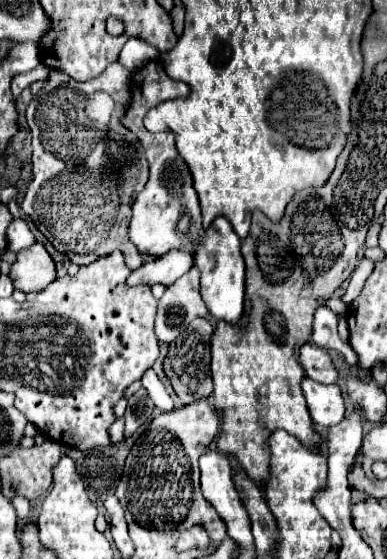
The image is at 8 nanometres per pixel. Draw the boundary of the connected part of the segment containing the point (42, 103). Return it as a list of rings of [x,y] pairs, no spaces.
[[[116,61],[98,76],[98,81],[94,81],[94,89],[84,93],[78,87],[88,81],[74,82],[60,71],[50,71],[46,85],[32,97],[26,111],[26,123],[32,137],[32,181],[20,209],[34,221],[38,231],[54,245],[54,249],[68,255],[68,259],[76,265],[90,265],[98,257],[110,255],[112,251],[122,251],[130,269],[138,269],[144,263],[144,257],[136,253],[136,247],[128,241],[134,191],[138,193],[148,179],[148,165],[144,161],[142,145],[138,143],[136,149],[136,137],[120,125],[120,115],[130,101],[130,77],[132,73]]]

